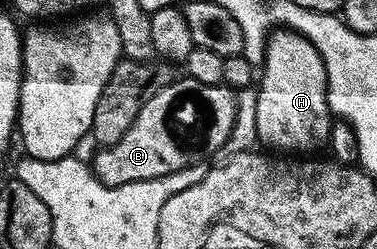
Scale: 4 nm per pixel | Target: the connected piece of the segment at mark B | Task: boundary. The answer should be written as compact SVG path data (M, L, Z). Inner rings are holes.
M189 76L184 82L175 82L172 86L160 85L147 103L137 112L137 120L117 140L117 144L96 149L93 173L106 186L120 186L153 180L161 176L169 176L178 170L186 170L189 159L183 155L183 146L179 143L179 105L183 98L192 98L195 102L204 102L211 106L211 115L207 118L207 146L211 150L222 151L229 140L229 132L233 132L235 123L236 91L225 85L206 86Z

